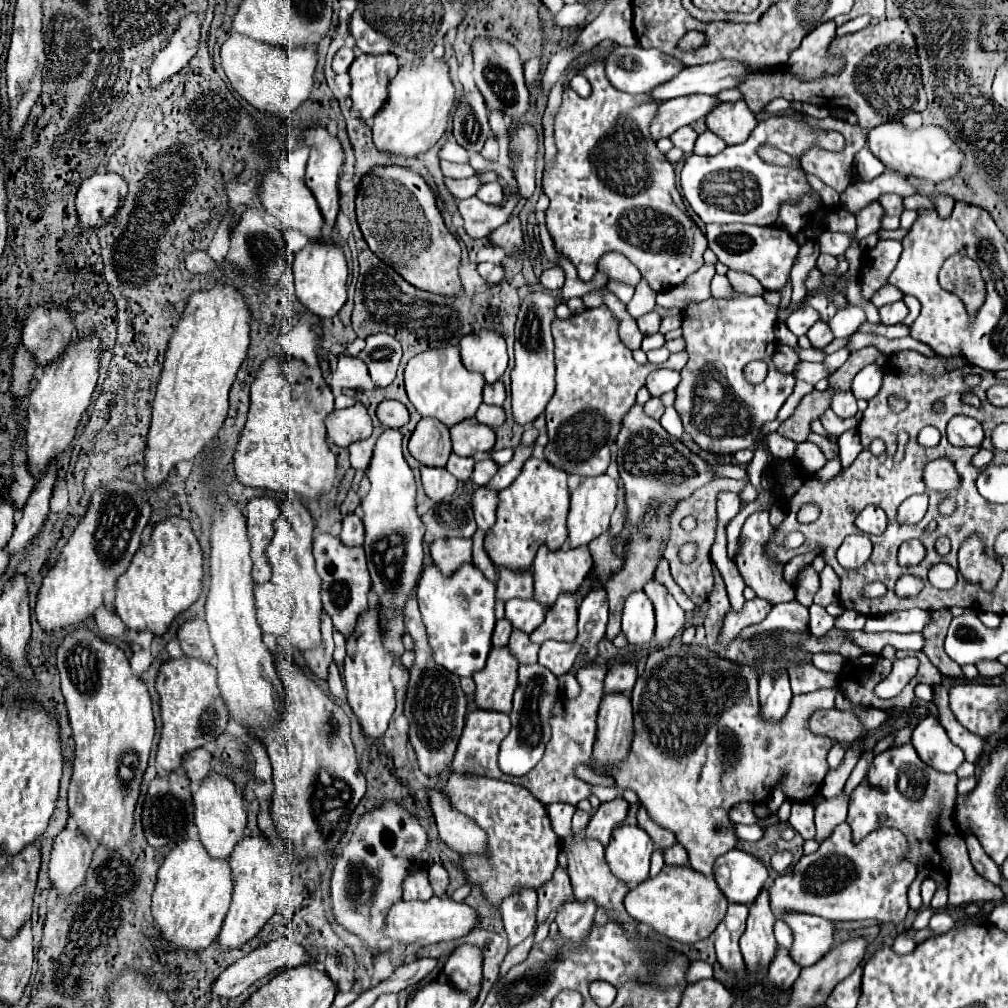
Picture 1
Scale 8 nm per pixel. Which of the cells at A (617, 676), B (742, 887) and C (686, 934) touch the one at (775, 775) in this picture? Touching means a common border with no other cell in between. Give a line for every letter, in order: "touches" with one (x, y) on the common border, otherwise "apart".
A: touches (635, 680)
B: touches (716, 859)
C: touches (700, 872)

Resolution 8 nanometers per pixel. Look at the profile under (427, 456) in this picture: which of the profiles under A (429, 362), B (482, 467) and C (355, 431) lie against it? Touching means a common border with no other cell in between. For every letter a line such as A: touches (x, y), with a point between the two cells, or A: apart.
A: touches (437, 420)
B: apart
C: apart

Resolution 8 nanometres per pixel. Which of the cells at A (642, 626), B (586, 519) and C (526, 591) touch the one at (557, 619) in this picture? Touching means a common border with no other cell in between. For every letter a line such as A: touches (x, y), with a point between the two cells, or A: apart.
A: apart
B: apart
C: apart

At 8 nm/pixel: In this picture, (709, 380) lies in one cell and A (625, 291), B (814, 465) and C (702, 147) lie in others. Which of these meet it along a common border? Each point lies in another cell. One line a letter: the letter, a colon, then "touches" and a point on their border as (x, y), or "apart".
A: apart
B: touches (795, 450)
C: apart

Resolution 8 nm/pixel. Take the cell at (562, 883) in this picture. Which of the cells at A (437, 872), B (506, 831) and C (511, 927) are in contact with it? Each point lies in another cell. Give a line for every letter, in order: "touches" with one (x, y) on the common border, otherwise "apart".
A: apart
B: touches (549, 880)
C: touches (537, 907)

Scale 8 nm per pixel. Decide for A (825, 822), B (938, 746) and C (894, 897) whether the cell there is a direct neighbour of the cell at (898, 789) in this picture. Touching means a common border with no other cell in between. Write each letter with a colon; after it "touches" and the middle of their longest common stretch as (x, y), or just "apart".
A: touches (847, 809)
B: touches (928, 764)
C: touches (875, 830)

